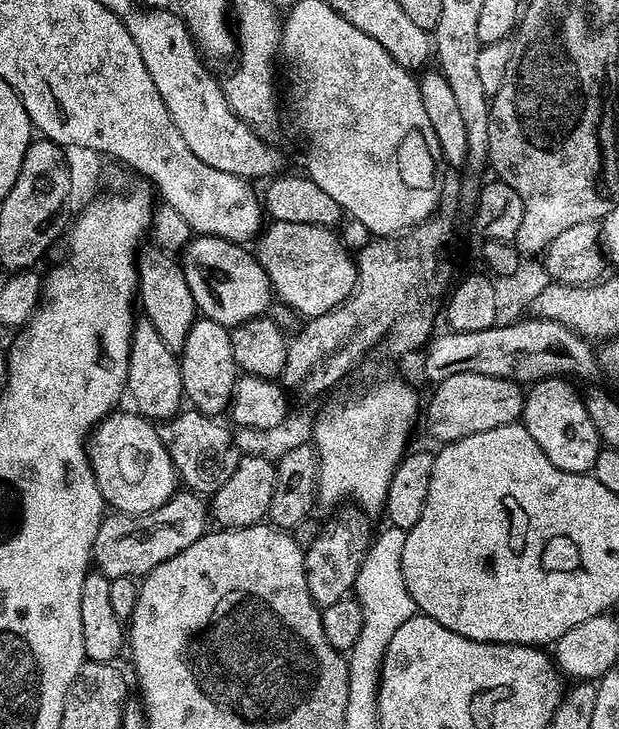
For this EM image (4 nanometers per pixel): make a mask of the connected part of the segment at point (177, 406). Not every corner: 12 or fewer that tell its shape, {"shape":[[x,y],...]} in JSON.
{"shape":[[146,319],[132,330],[126,388],[151,422],[186,400],[182,370]]}

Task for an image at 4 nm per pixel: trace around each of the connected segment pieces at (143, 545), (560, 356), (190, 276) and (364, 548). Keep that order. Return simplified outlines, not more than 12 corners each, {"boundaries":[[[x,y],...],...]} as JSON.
{"boundaries":[[[205,497],[105,515],[92,559],[109,580],[143,578],[209,528]],[[537,316],[435,335],[432,384],[468,372],[533,384],[599,377],[585,337]],[[245,245],[182,249],[201,317],[231,330],[269,311],[272,283]],[[348,506],[304,554],[310,598],[355,589],[373,529]]]}

